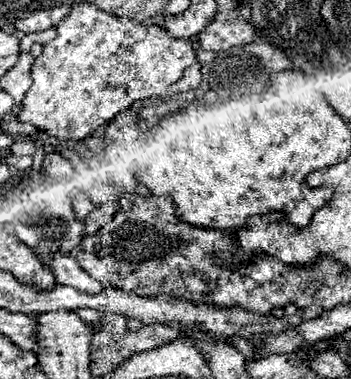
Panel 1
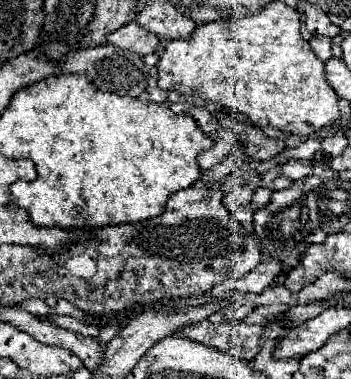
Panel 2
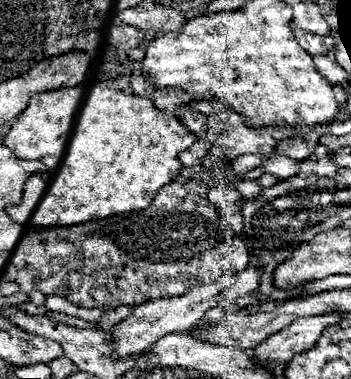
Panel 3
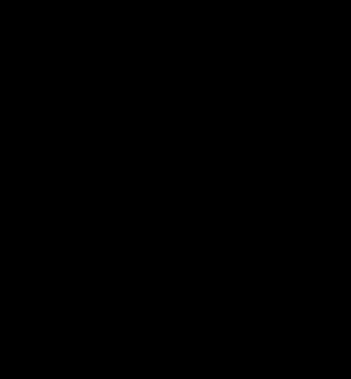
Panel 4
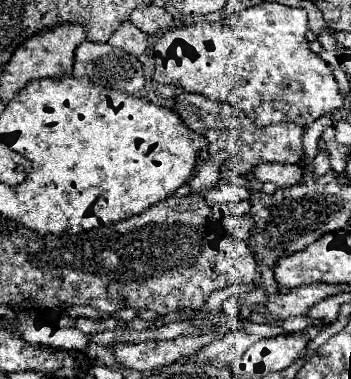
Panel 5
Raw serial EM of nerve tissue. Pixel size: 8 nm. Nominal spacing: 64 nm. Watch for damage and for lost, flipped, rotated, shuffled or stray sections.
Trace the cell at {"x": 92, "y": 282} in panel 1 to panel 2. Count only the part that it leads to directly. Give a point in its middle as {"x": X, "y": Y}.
{"x": 262, "y": 277}

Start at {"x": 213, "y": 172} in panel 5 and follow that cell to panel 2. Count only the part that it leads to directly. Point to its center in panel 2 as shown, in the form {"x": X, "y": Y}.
{"x": 207, "y": 161}

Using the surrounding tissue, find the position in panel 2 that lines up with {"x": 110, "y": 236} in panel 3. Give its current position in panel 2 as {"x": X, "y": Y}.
{"x": 124, "y": 242}

